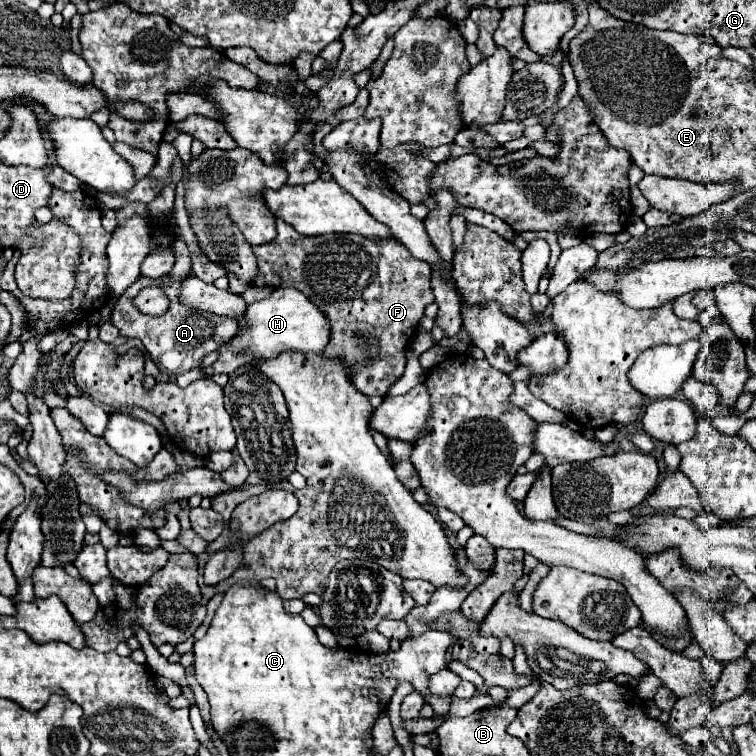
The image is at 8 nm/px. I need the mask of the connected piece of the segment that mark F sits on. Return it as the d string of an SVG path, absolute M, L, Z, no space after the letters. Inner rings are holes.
M277 220L277 238L269 244L253 248L253 252L259 262L259 274L253 284L273 288L289 286L307 294L307 298L325 312L331 324L331 340L325 346L323 356L341 360L349 370L353 386L365 396L385 396L389 386L405 370L407 346L419 326L419 320L423 318L425 306L435 300L429 284L431 266L411 256L411 252L397 240L365 240L363 236L337 234L301 236L285 220ZM367 346L375 346L377 354L371 356Z

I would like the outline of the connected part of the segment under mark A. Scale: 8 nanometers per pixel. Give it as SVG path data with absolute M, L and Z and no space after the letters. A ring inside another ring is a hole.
M163 276L161 280L137 278L137 282L133 282L123 292L123 296L117 300L117 304L113 308L113 316L111 316L111 322L119 328L119 332L123 336L139 338L143 342L143 346L151 354L153 362L167 376L177 376L181 372L197 368L201 364L203 356L207 356L209 352L213 352L221 344L225 344L229 338L233 338L237 334L237 328L239 328L239 322L231 316L213 316L209 312L197 312L193 308L181 306L178 299L181 282L183 280L170 281L167 276ZM147 286L159 286L167 294L169 310L165 314L147 316L147 314L139 312L139 308L133 304L133 298L139 294L139 290L143 290Z

